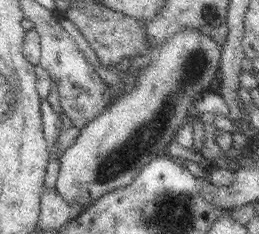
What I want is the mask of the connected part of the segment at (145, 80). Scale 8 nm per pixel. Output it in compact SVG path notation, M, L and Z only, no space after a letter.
M186 28L178 32L156 49L152 56L154 62L138 71L137 82L116 94L110 106L81 129L72 146L59 159L61 164L55 189L66 203L91 204L101 195L131 184L151 159L168 153L167 147L176 139L177 131L187 123L188 117L198 114L194 110L194 103L200 101L218 83L221 45L198 30Z

